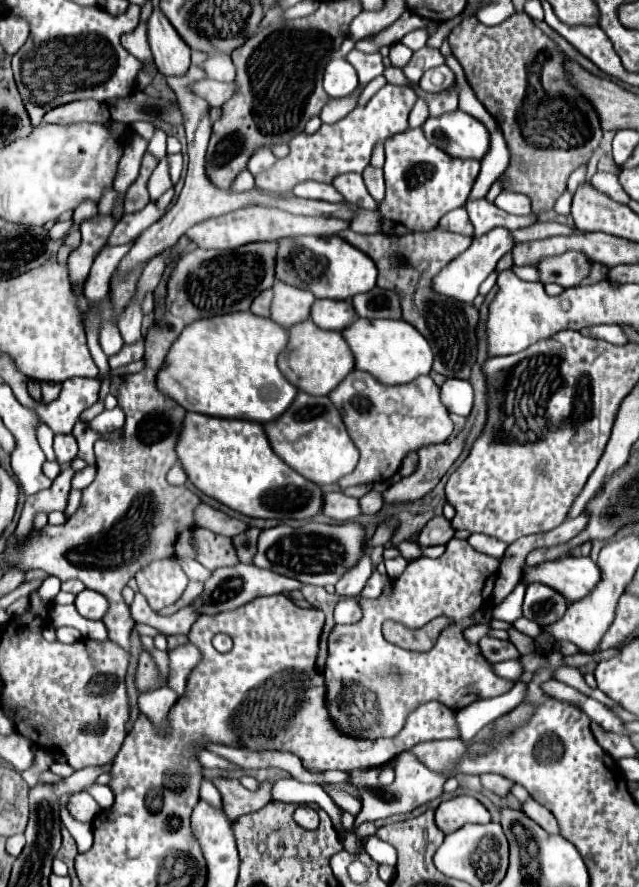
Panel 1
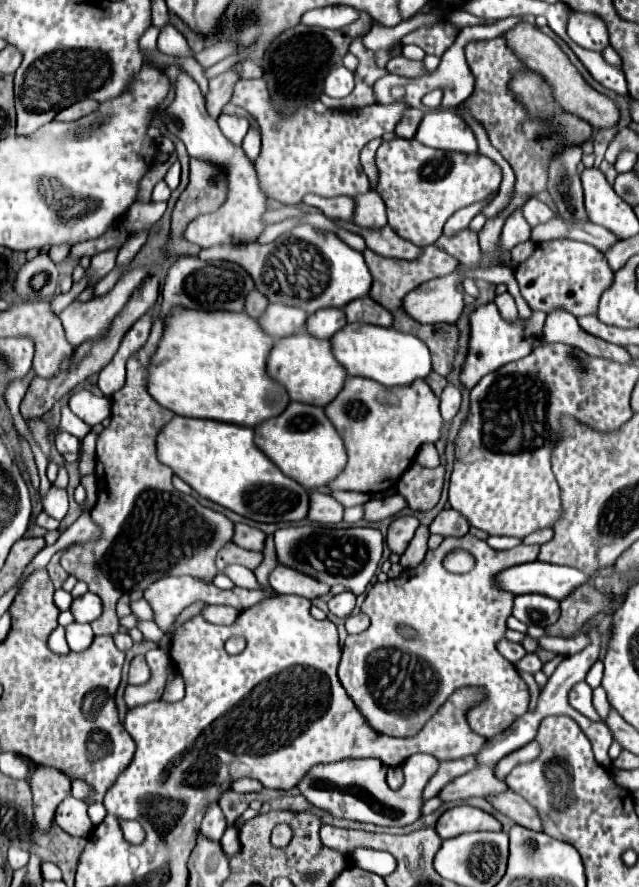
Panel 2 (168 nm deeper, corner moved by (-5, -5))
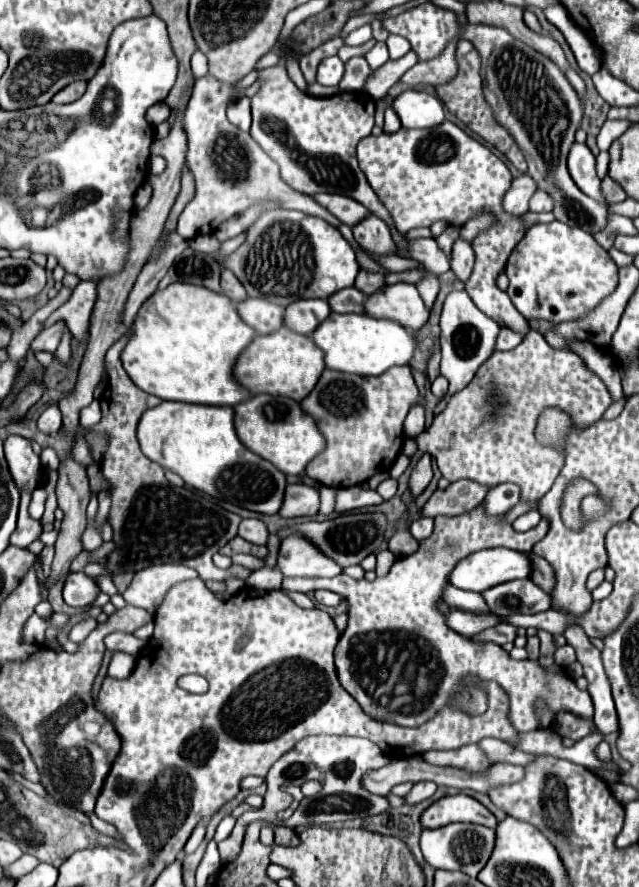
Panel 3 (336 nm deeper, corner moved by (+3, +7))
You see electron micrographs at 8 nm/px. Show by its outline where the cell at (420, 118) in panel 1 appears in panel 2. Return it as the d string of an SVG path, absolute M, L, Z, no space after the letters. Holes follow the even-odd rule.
M407 108L407 116L403 116L403 120L399 120L399 124L395 126L395 134L399 138L413 138L415 132L417 132L417 126L423 118L423 112L421 110L415 110L415 108Z

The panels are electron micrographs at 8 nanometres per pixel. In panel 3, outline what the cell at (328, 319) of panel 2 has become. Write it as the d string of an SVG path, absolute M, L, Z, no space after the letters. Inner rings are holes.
M297 300L285 310L285 326L299 334L311 334L329 314L327 300Z

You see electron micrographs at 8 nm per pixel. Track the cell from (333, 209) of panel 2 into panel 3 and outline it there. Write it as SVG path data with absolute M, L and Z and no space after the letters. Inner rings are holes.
M321 192L321 194L313 194L313 198L327 208L337 220L341 220L343 224L351 226L355 224L355 220L359 220L359 216L363 216L363 212L367 212L367 208L363 208L363 204L355 202L349 196L343 194L329 194L329 192Z

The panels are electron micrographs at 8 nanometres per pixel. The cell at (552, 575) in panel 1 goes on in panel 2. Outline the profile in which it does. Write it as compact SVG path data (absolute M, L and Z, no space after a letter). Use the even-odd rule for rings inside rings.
M539 560L519 564L495 576L495 584L499 584L503 592L511 592L515 596L539 592L555 600L563 600L571 590L575 590L585 582L587 582L587 576L575 568L545 564Z

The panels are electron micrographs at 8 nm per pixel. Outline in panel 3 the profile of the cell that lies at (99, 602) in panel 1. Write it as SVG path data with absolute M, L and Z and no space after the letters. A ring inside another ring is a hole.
M73 572L67 576L65 588L63 588L63 598L69 606L87 608L89 604L93 604L97 594L99 594L99 588L93 578L85 576L83 572Z

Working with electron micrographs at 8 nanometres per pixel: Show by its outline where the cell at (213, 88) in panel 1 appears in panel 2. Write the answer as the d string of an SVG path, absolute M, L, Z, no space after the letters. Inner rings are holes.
M239 80L231 104L245 108L261 128L261 154L255 168L265 194L281 204L301 204L305 194L361 196L371 190L359 164L361 148L387 132L393 132L407 104L371 104L355 110L327 110L317 114L311 106L297 108L291 116L275 112L265 80Z

